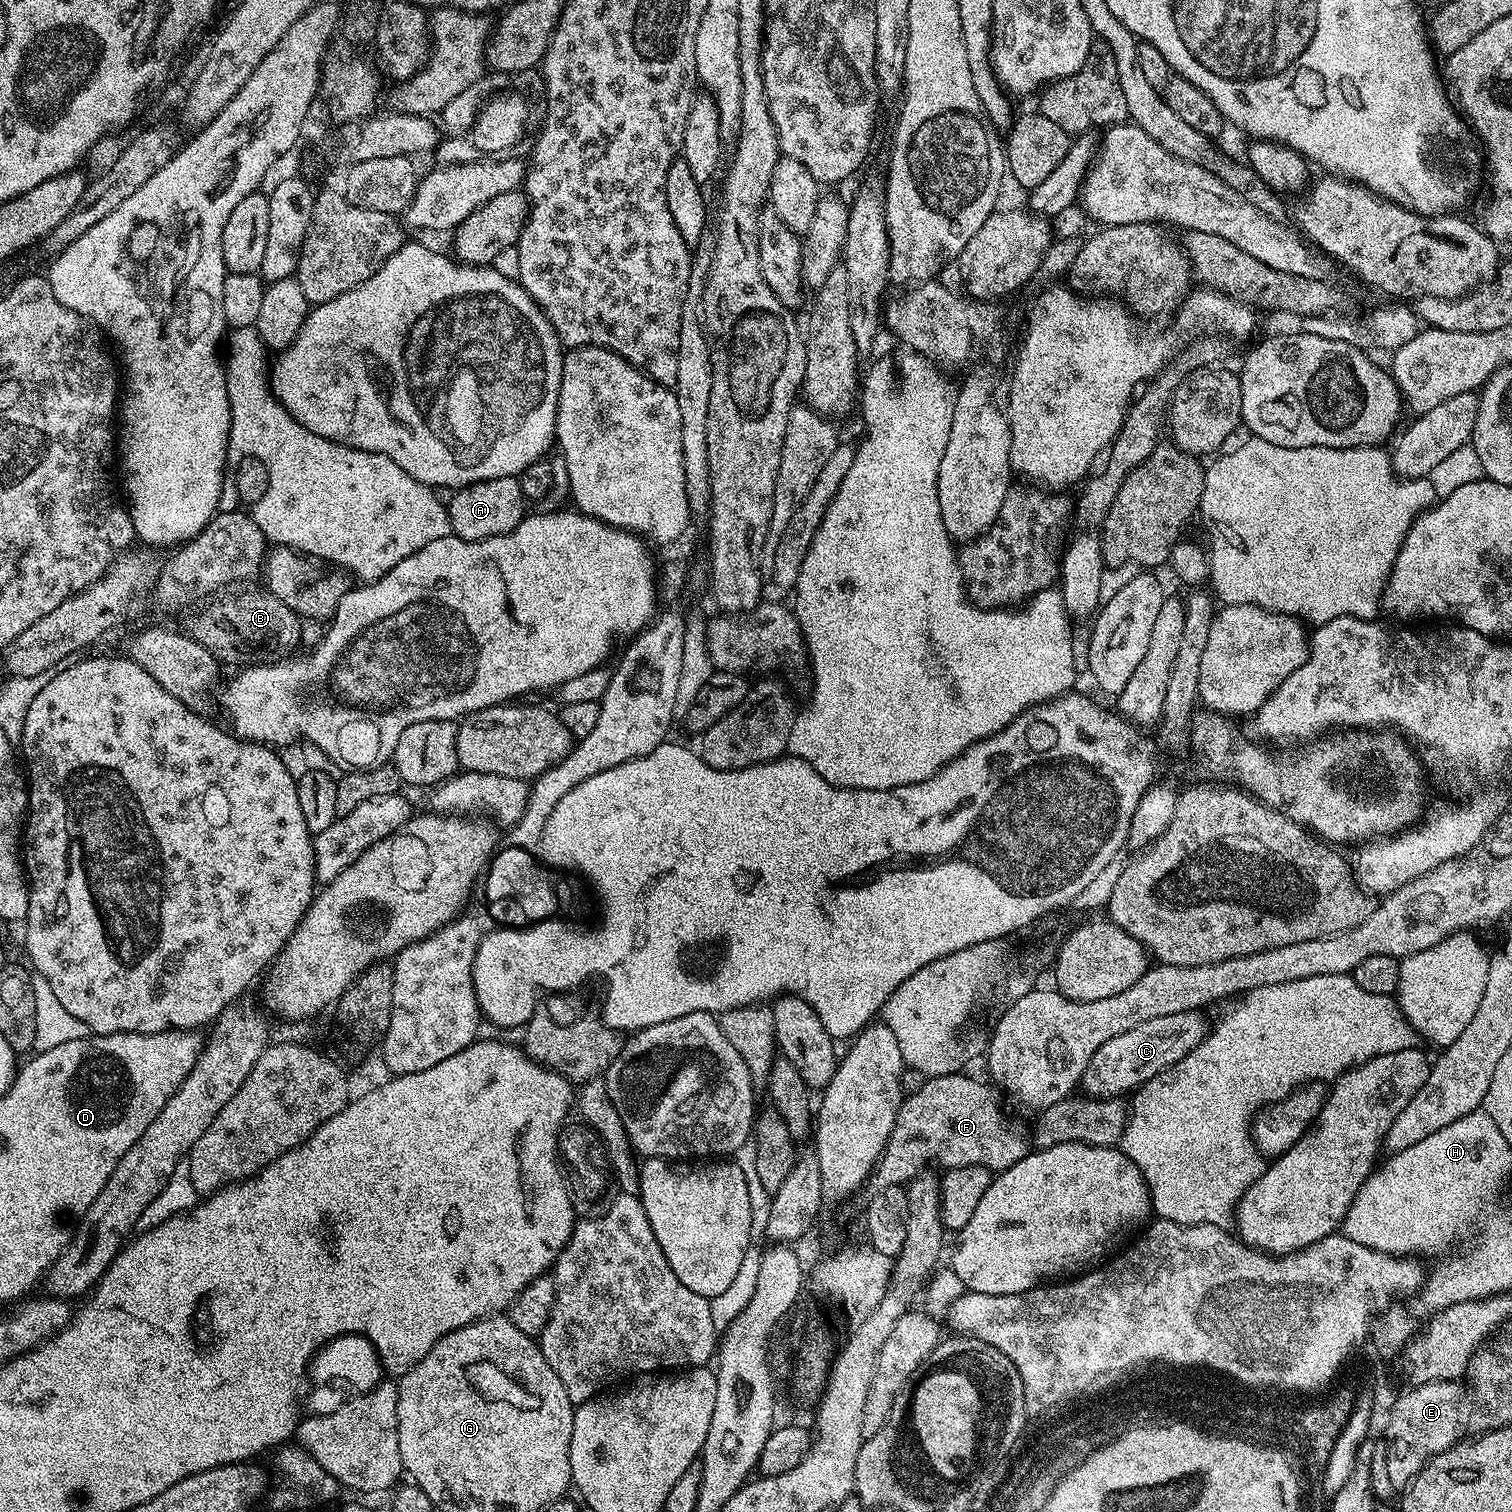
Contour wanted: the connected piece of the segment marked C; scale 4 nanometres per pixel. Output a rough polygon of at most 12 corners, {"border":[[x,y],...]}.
{"border":[[1200,1010],[1162,1014],[1102,1042],[1083,1091],[1118,1098],[1193,1052]]}

